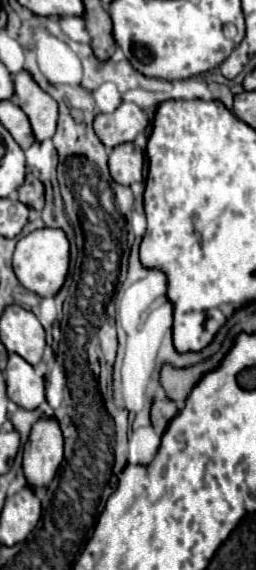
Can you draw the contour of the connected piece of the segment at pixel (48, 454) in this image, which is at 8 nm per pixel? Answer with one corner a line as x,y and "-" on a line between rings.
41,417
25,443
23,469
33,489
47,487
63,461
63,433
55,417

